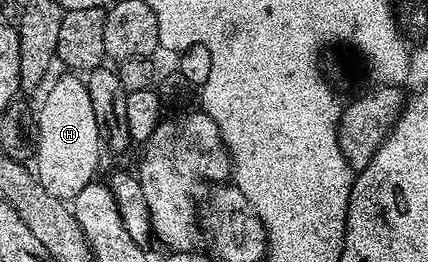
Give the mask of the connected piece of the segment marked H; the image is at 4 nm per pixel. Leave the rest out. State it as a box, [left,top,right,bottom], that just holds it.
[35,72,101,202]

